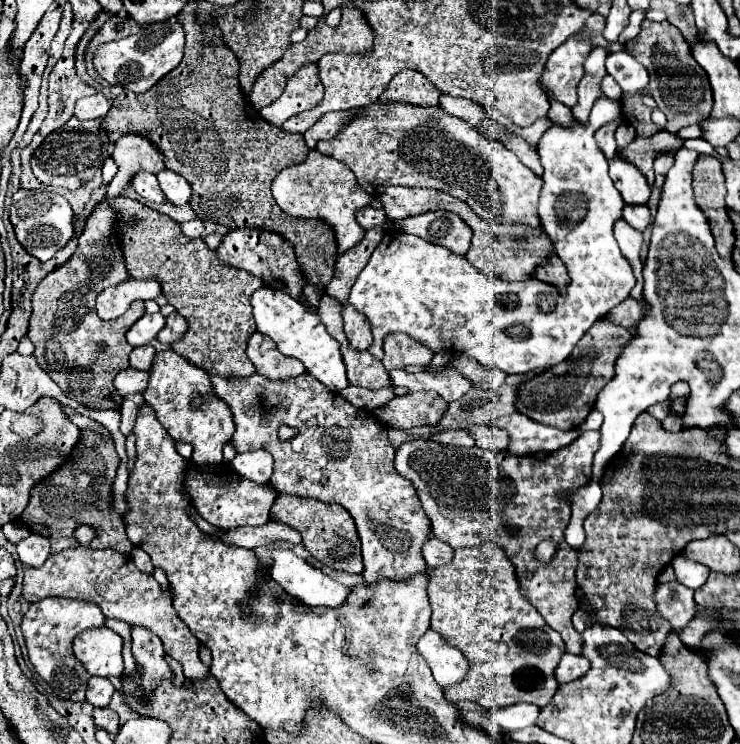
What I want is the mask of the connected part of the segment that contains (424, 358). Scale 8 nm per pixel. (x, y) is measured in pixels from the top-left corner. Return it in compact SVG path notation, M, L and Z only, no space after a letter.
M391 333L389 339L385 339L385 357L382 359L387 373L391 369L407 367L407 365L419 365L427 367L433 359L433 351L425 347L423 343L417 343L411 335L405 333Z

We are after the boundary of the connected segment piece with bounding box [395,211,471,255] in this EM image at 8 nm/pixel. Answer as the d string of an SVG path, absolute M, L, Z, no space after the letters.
M431 211L411 215L395 223L395 229L417 235L433 245L443 245L455 255L465 255L471 243L471 231L457 215L447 211Z

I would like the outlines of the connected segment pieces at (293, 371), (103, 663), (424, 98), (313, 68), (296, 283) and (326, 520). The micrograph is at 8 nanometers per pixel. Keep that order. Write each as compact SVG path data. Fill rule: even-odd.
M261 333L251 335L247 345L247 355L255 365L257 373L269 379L289 379L305 373L305 365L299 359L283 355L273 343L273 339Z
M107 627L79 633L73 639L73 655L89 675L121 677L121 637Z
M401 71L393 77L381 101L401 101L413 105L439 105L439 91L417 71Z
M307 63L287 79L283 95L269 107L261 109L261 117L271 125L281 125L293 113L313 109L323 99L323 83L319 79L317 63Z
M257 227L233 229L223 237L223 243L217 249L217 257L223 263L233 263L235 267L241 267L241 269L257 275L267 287L285 291L293 299L301 297L301 287L305 285L305 279L299 271L299 263L297 263L293 245L283 235L265 231L265 229L257 229Z
M277 495L273 503L273 521L281 521L289 527L295 527L303 535L305 549L325 565L333 569L341 569L347 573L361 573L361 545L355 523L351 515L337 503L323 503L315 499L301 499L293 495Z

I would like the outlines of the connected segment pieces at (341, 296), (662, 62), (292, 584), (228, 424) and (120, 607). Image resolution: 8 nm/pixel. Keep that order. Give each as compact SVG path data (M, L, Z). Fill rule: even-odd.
M373 227L365 231L365 237L351 247L351 251L343 253L337 263L335 263L334 275L330 284L326 288L326 292L342 303L347 302L349 293L355 277L359 275L359 271L367 265L375 247L379 245L383 237L383 229L381 227Z
M643 21L641 33L627 43L627 51L631 49L633 57L649 71L649 87L651 89L663 89L669 83L669 91L649 91L657 103L657 109L663 111L667 117L677 117L677 119L667 119L665 131L677 133L681 127L687 125L697 125L703 117L711 113L713 107L713 93L711 85L707 81L705 71L701 65L695 63L691 49L685 41L685 37L679 33L675 25L669 21L663 23L653 23L653 21Z
M275 547L275 549L269 551L269 557L273 559L273 563L269 567L269 575L271 575L273 581L277 581L281 585L281 589L289 597L299 599L301 603L305 603L309 607L339 607L339 605L343 605L347 601L349 589L345 585L329 579L327 575L321 573L321 569L317 569L311 563L307 563L305 559L297 557L293 551Z
M173 349L161 351L151 363L149 387L143 393L143 399L155 409L157 419L175 441L193 445L191 461L195 465L217 465L223 461L223 445L231 441L235 423L229 407L213 395L209 373L205 373L205 369L193 367Z
M79 545L75 549L65 549L51 555L43 567L27 569L23 579L23 597L29 603L37 603L47 597L65 597L65 599L83 599L99 605L105 617L121 619L129 625L141 625L153 631L165 647L165 653L183 665L183 673L189 679L205 679L209 667L201 663L197 651L197 637L191 635L189 627L181 623L177 611L173 609L173 591L171 587L163 589L153 575L143 573L135 567L129 555L123 555L113 549L91 549Z

